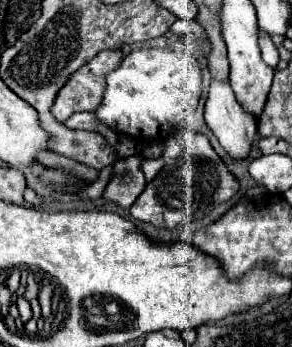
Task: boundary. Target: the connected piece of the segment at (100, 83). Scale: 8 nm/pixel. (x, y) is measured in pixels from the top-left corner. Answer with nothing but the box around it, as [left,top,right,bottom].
[51,50,121,122]

